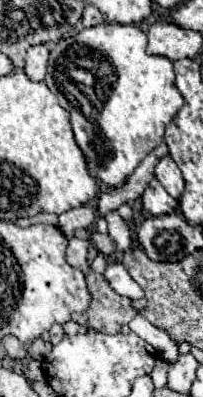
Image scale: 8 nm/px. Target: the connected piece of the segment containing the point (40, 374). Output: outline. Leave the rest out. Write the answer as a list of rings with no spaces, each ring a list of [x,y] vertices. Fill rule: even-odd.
[[[30,359],[28,365],[26,365],[26,377],[28,381],[44,381],[44,369],[42,369],[42,361],[36,361],[36,359]]]

